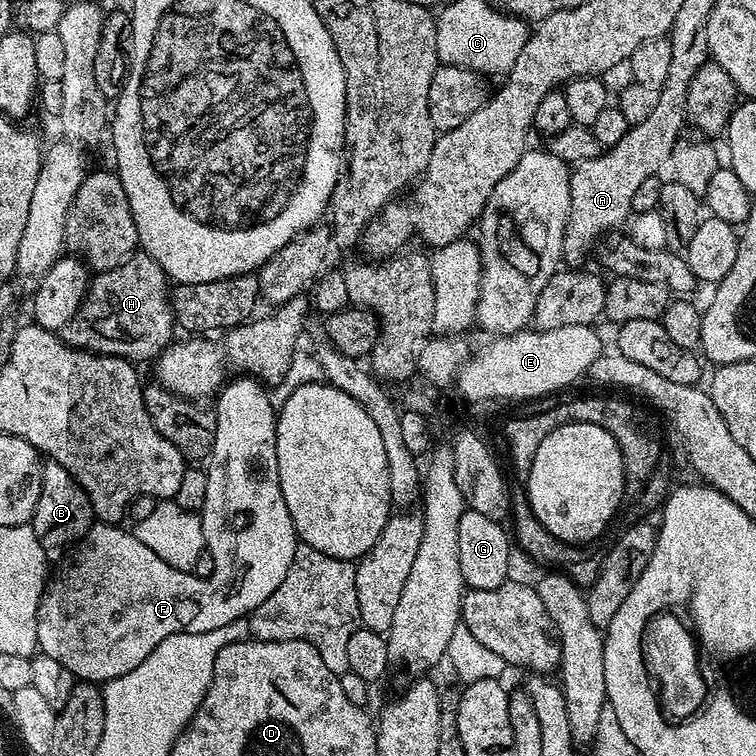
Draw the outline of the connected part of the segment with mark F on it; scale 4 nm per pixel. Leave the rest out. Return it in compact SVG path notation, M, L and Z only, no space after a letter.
M232 378L220 389L214 400L214 403L216 403L214 405L216 437L214 438L211 457L206 464L208 473L206 502L198 513L202 534L204 535L205 549L214 558L211 576L198 576L191 571L170 566L166 562L162 562L162 558L158 558L158 554L154 554L150 550L150 546L142 546L142 542L138 542L138 538L131 531L123 532L123 527L115 524L96 522L93 523L92 529L84 535L83 540L79 541L71 549L71 552L73 551L72 557L57 570L56 577L54 577L54 572L51 579L47 581L40 604L37 607L38 648L43 655L54 658L57 662L62 662L62 666L66 666L66 670L70 670L70 674L77 681L107 682L118 678L122 674L130 674L130 670L134 670L140 662L147 658L164 638L179 632L217 630L218 627L240 622L243 616L245 619L258 606L262 606L262 602L266 602L266 598L270 598L270 594L274 594L274 590L278 590L278 586L282 586L282 578L286 578L286 570L290 570L290 562L294 562L298 537L294 522L290 518L290 510L286 510L286 498L282 498L282 486L278 478L278 446L276 445L276 418L278 412L274 404L272 408L272 400L263 390L265 391L261 381L251 378Z

